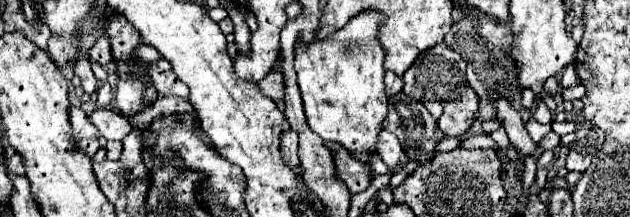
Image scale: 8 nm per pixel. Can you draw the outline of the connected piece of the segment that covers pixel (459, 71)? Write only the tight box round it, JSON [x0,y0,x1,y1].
[403,44,479,136]

